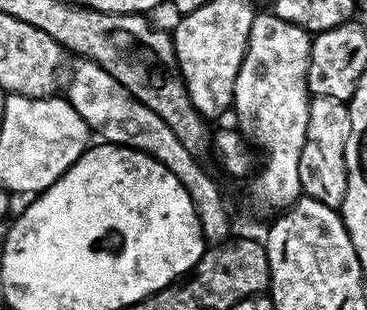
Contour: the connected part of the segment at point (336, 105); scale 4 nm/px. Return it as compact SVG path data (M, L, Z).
M314 97L309 105L309 133L305 133L305 149L301 149L301 192L321 205L342 208L345 201L347 170L345 145L349 142L350 106L337 97Z

